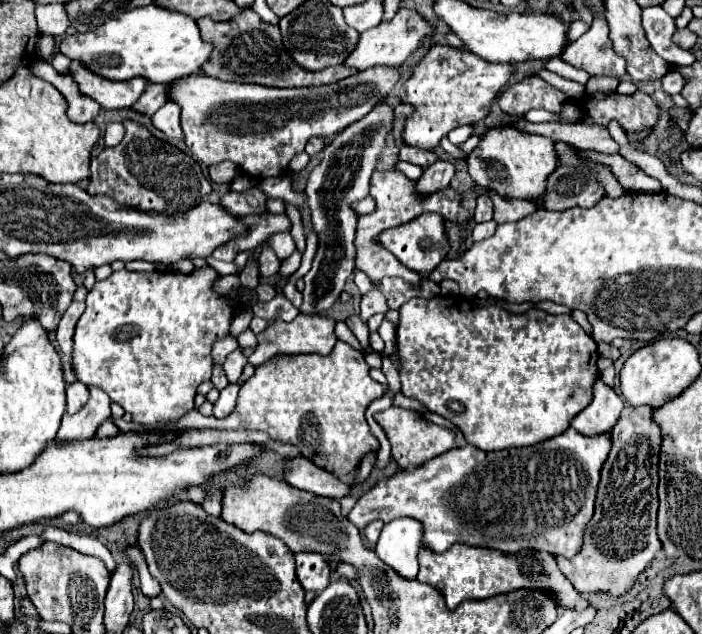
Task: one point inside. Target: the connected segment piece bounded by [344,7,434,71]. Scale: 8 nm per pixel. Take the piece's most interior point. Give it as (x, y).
(390, 43)

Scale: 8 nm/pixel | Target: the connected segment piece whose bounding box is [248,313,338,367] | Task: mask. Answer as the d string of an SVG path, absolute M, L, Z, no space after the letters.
M298 315L292 323L286 321L272 321L264 333L258 335L258 347L256 351L248 357L248 363L258 367L260 363L266 363L272 359L276 353L286 353L286 355L298 355L298 353L318 353L318 355L328 355L332 347L336 345L338 337L334 333L336 319L324 317L324 315Z

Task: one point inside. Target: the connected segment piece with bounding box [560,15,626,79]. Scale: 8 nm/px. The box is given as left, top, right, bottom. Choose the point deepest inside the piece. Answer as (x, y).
(593, 53)

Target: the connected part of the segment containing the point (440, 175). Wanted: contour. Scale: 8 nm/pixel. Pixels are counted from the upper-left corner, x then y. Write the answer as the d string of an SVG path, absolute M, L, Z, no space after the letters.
M436 161L434 165L430 165L424 175L418 179L416 183L416 191L420 195L428 195L428 193L436 193L442 191L444 187L450 185L450 179L454 177L454 165L450 161Z

